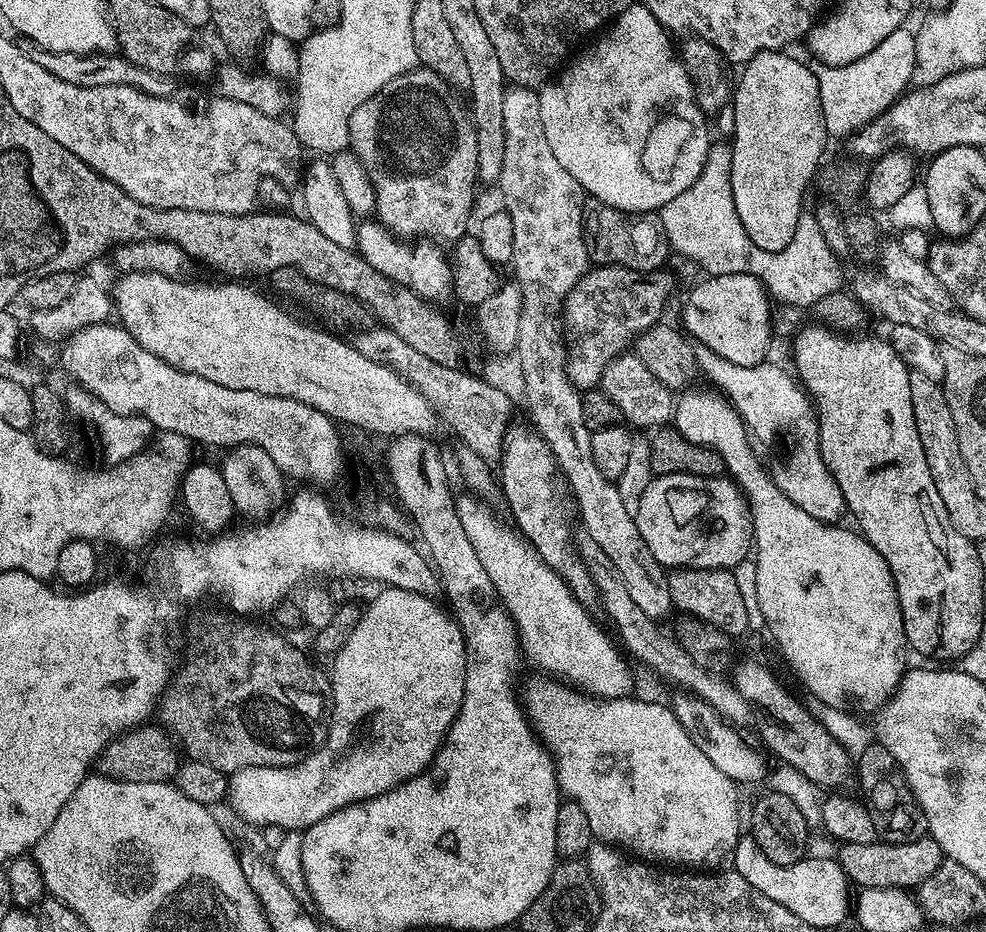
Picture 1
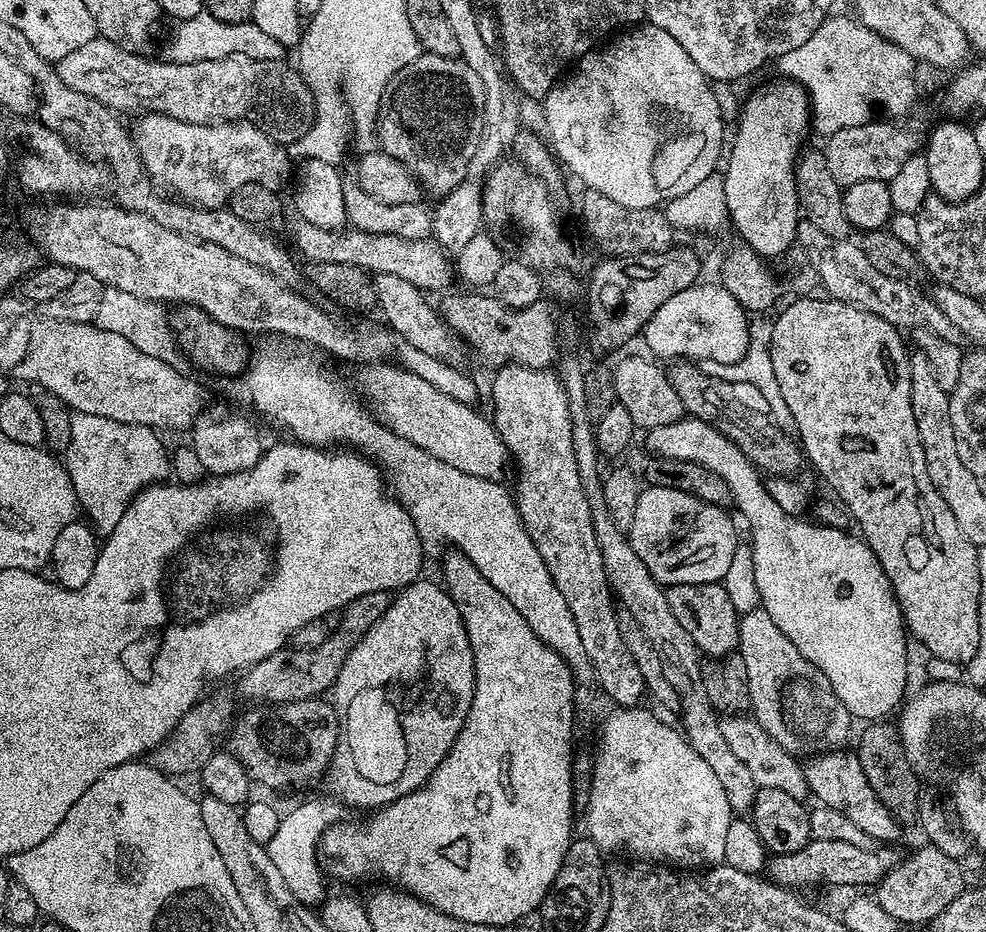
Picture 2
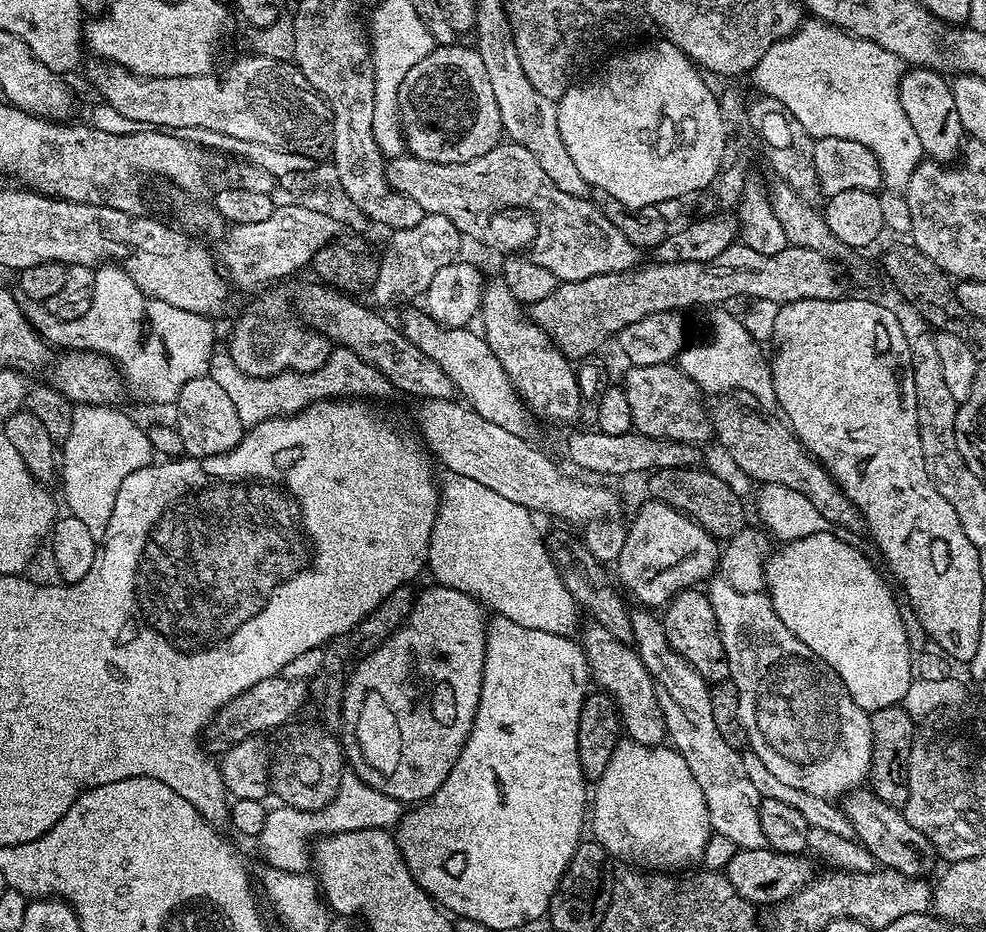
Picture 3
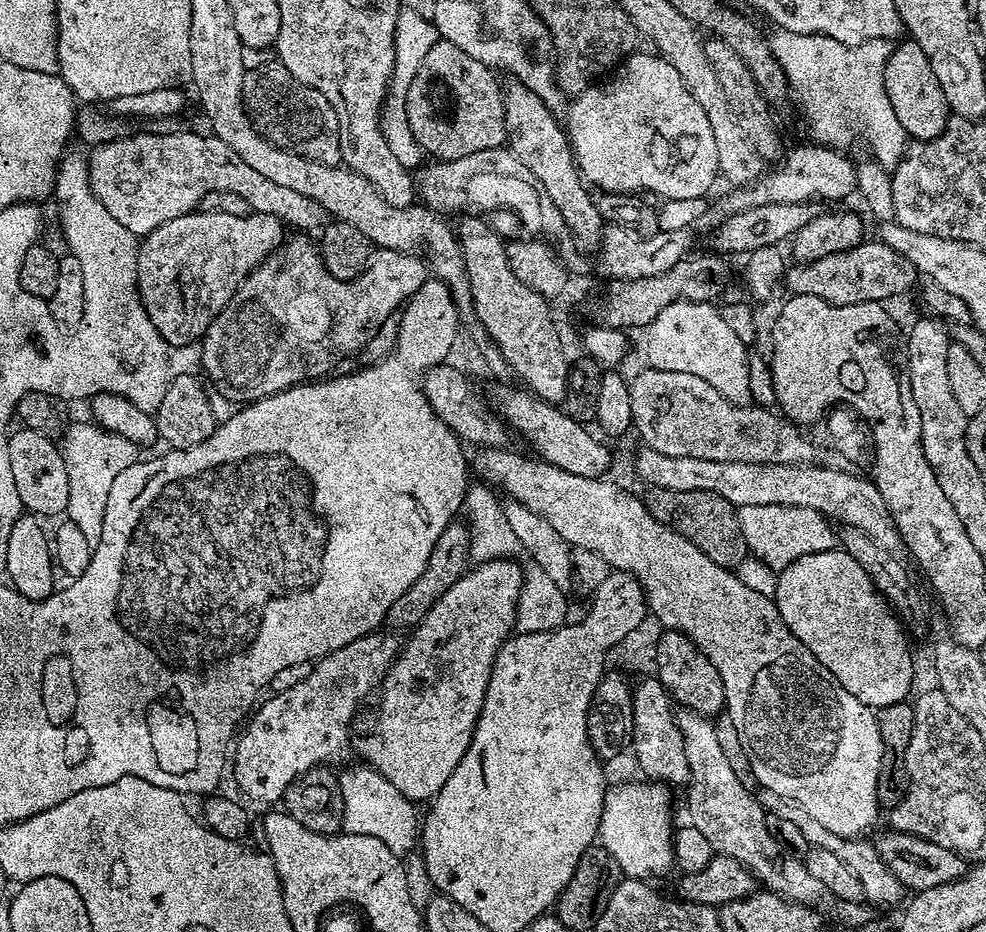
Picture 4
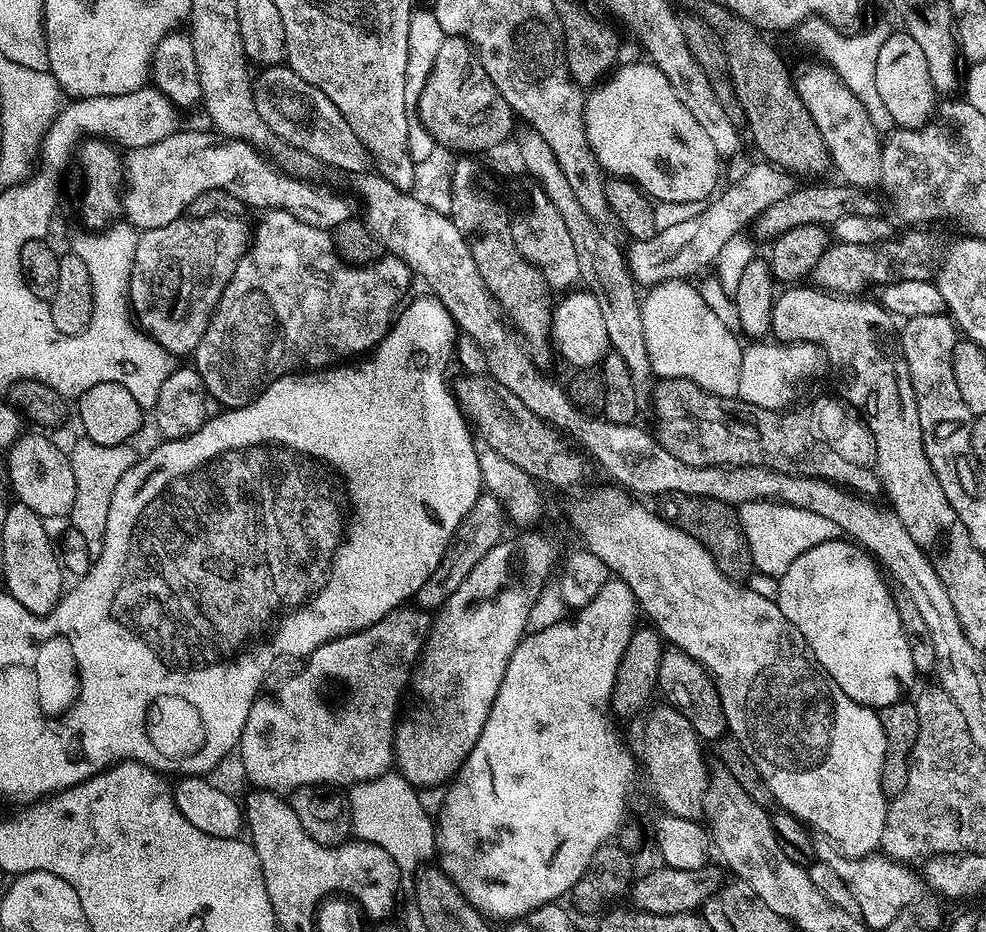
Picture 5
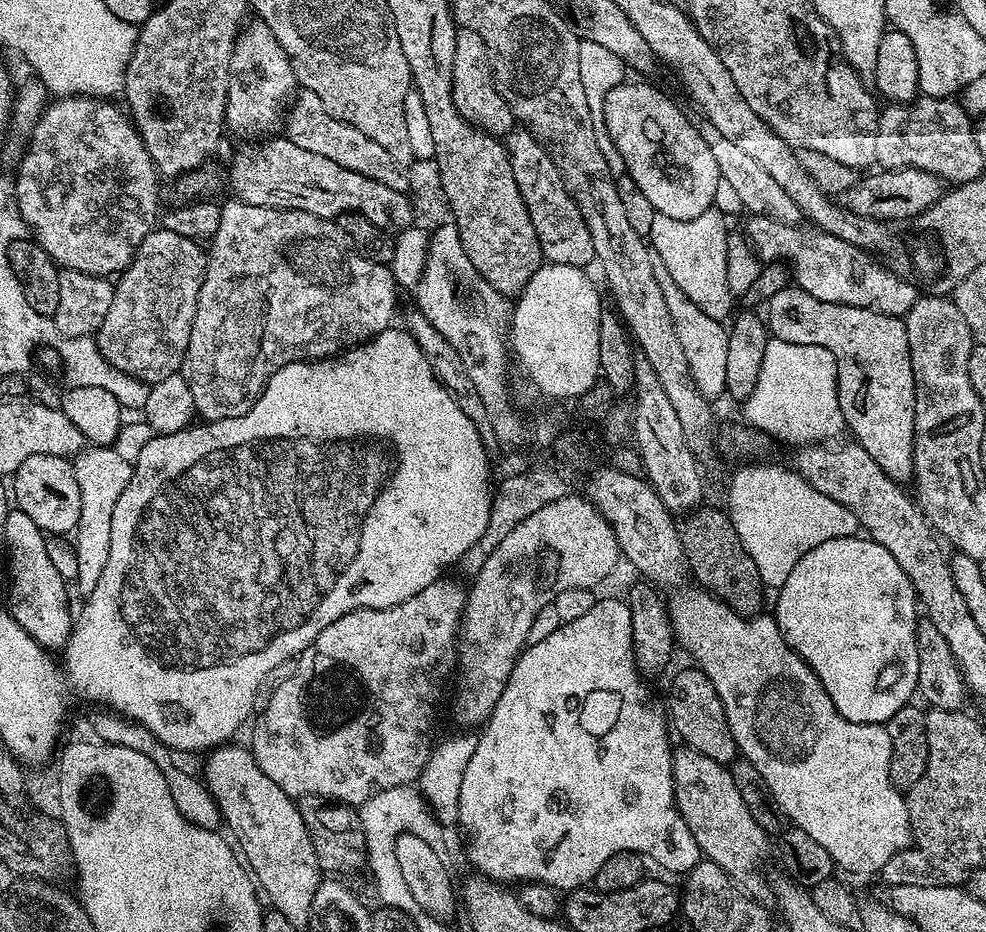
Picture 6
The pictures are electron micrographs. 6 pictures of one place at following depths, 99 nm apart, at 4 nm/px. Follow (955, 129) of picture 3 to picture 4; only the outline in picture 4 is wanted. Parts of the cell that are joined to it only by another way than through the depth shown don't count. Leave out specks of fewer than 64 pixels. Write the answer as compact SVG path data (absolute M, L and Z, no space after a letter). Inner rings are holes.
M904 38L889 51L884 85L898 122L902 122L905 133L913 141L933 140L944 132L950 119L950 109L946 94L942 94L942 86L938 86L938 78L934 78L934 70L930 70L926 54L922 54L922 46L910 38Z

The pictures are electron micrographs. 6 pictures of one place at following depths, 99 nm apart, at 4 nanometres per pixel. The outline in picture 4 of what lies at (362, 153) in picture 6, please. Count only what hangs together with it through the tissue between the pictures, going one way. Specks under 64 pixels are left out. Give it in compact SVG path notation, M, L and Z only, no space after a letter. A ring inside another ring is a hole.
M279 62L260 64L257 68L249 67L244 74L244 108L252 119L252 124L274 146L296 152L300 156L310 158L314 162L322 162L333 166L342 160L342 146L340 145L340 123L334 114L334 106L326 102L326 98L310 86L306 86L290 70L286 70Z

